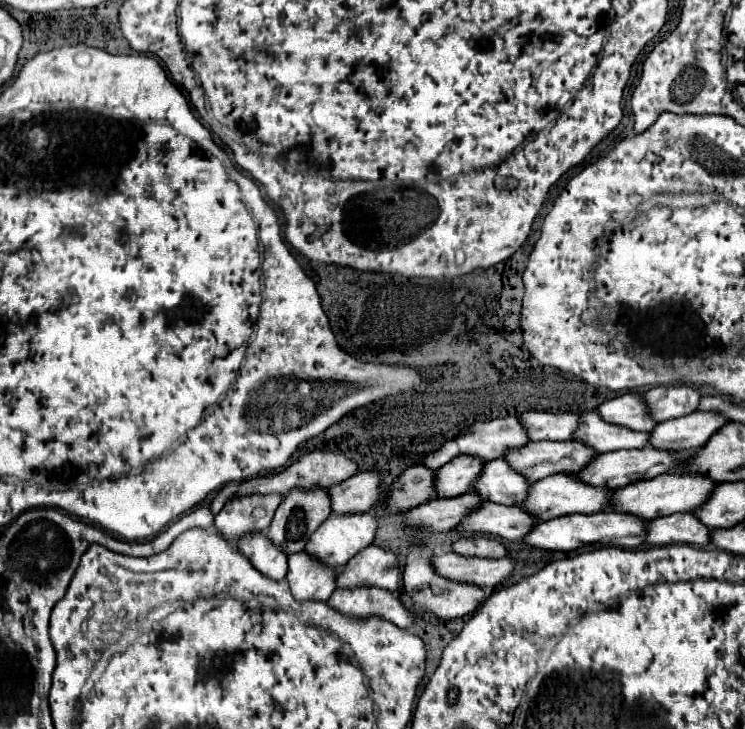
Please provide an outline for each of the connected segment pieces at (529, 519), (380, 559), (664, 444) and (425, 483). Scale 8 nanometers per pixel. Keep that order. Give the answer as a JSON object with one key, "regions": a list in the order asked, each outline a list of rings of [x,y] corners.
{"regions":[[[[486,501],[466,519],[466,523],[458,525],[458,531],[476,531],[506,541],[520,541],[538,525],[538,521],[540,519],[530,515],[524,507],[494,505]]],[[[374,543],[364,547],[358,555],[354,555],[338,575],[338,587],[368,583],[390,589],[402,599],[408,599],[402,587],[402,569],[398,563],[398,555]]],[[[694,411],[678,419],[662,421],[652,431],[654,441],[650,441],[650,445],[656,449],[668,449],[668,451],[680,451],[680,453],[698,451],[726,423],[728,419],[720,413]]],[[[424,465],[408,467],[390,489],[388,507],[392,513],[410,511],[436,497],[436,471]]]]}

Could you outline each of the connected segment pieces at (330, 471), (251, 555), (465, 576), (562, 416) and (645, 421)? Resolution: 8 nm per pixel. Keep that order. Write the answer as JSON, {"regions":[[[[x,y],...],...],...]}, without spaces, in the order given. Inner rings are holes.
{"regions":[[[[312,451],[312,453],[306,453],[302,455],[298,461],[294,461],[290,467],[282,469],[282,471],[272,471],[272,473],[266,473],[266,475],[260,475],[260,477],[254,477],[254,479],[248,479],[248,481],[242,481],[242,483],[228,483],[226,487],[222,487],[212,505],[210,505],[210,511],[216,515],[226,501],[230,501],[232,497],[240,497],[240,495],[252,495],[252,493],[288,493],[292,487],[314,487],[314,485],[322,485],[324,489],[330,489],[334,485],[338,485],[340,481],[346,481],[350,479],[352,475],[358,473],[358,463],[348,459],[346,455],[342,453],[330,453],[330,451]]],[[[248,533],[238,539],[238,549],[250,559],[250,563],[270,579],[284,579],[286,577],[286,553],[278,549],[266,535],[262,533]]],[[[448,553],[434,557],[434,567],[444,577],[474,583],[480,587],[496,587],[514,573],[514,559],[510,555],[502,559],[484,559],[484,557],[462,557],[458,553]]],[[[528,411],[520,415],[530,429],[530,441],[572,441],[580,425],[580,415],[576,413],[546,413]]],[[[628,391],[610,401],[604,401],[598,407],[598,413],[602,415],[604,421],[610,421],[614,425],[622,425],[634,431],[650,431],[658,425],[658,421],[650,417],[650,409],[642,401],[640,393]]]]}

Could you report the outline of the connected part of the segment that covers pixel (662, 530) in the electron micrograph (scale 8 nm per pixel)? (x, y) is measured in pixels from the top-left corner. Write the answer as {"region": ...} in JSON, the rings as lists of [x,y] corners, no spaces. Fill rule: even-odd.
{"region":[[[692,513],[666,515],[650,521],[650,533],[646,535],[648,545],[694,545],[706,547],[710,545],[710,527],[706,527]]]}

